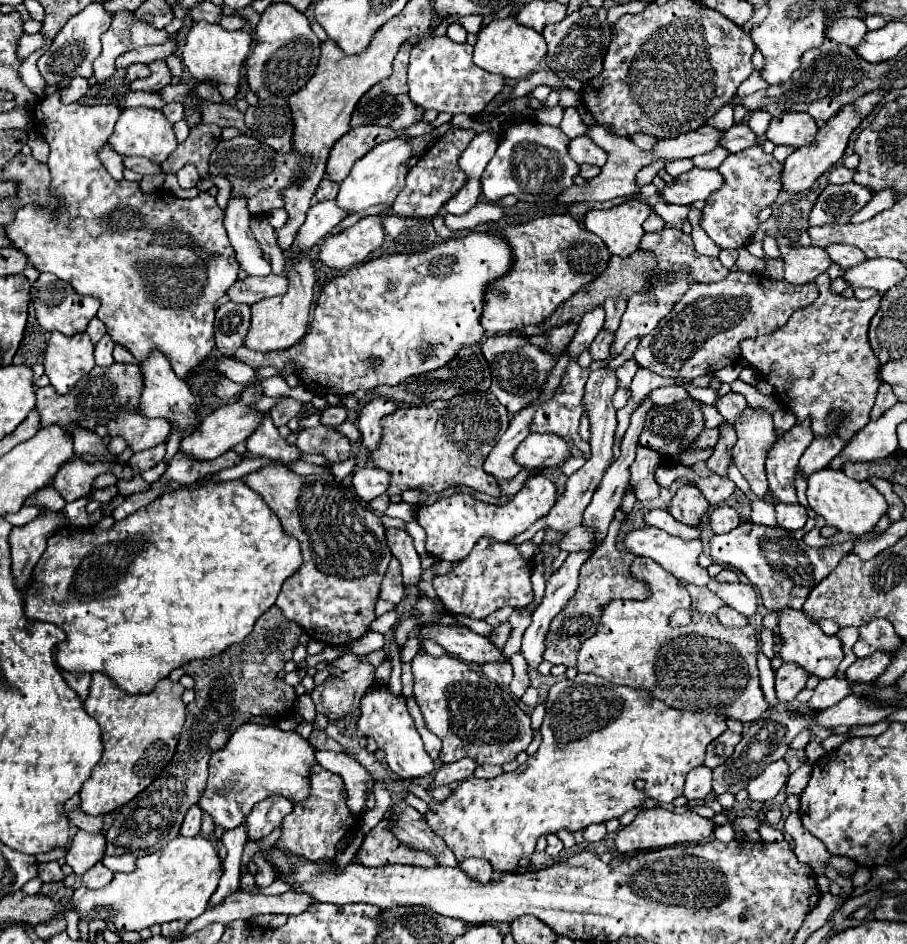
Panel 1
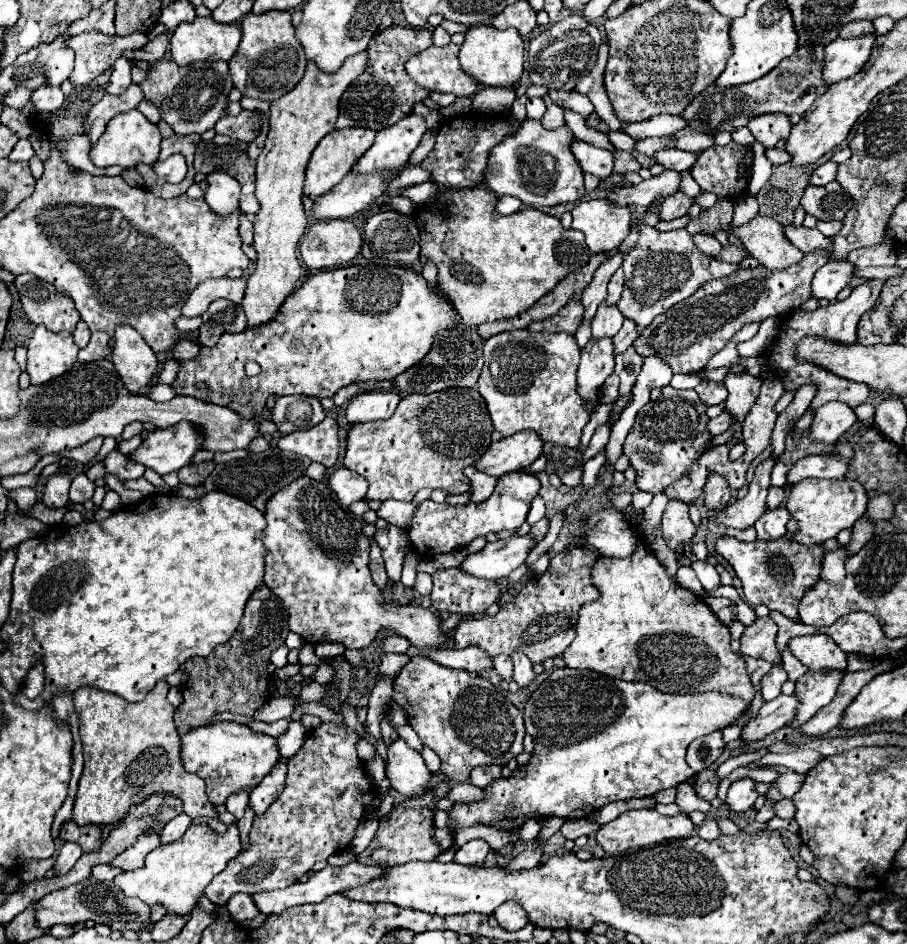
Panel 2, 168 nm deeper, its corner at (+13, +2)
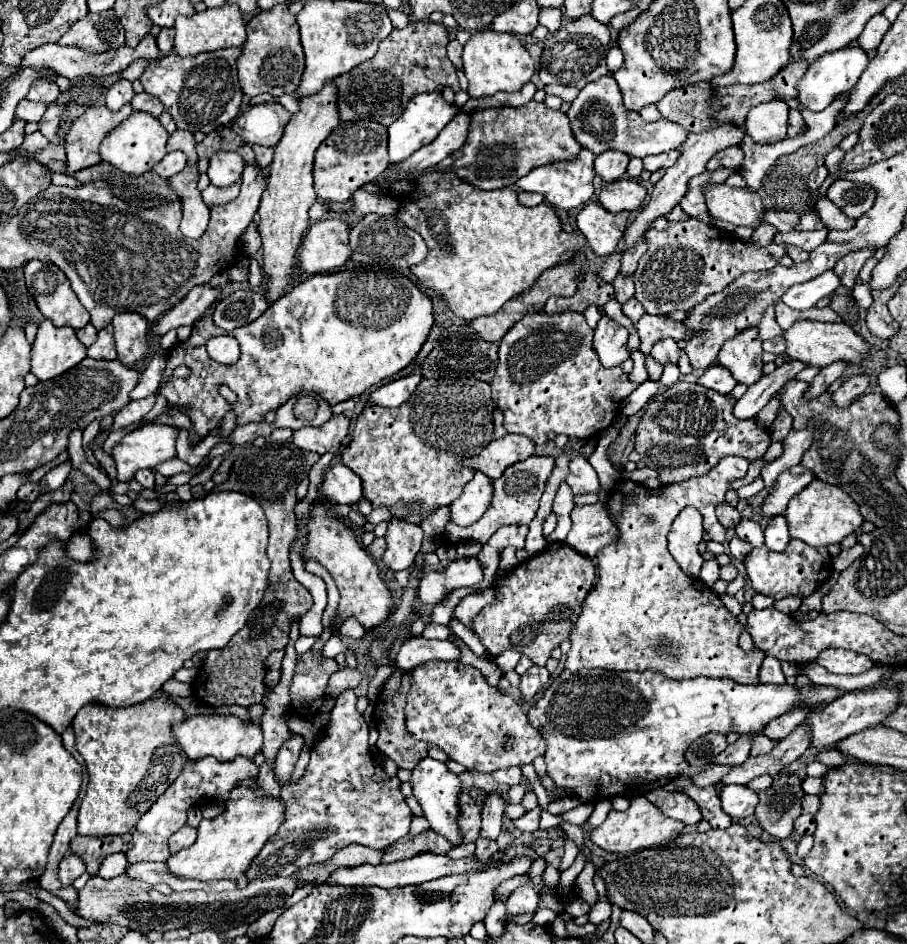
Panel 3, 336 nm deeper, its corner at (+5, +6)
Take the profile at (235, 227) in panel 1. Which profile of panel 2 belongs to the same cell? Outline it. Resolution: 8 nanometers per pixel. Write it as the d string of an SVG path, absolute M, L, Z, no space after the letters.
M212 172L206 176L206 182L208 182L208 190L204 200L208 202L208 206L220 216L232 214L240 198L238 180L228 176L226 172Z

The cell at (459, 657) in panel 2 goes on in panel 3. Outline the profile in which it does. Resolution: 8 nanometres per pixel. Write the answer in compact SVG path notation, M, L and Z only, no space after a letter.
M410 636L398 656L396 656L396 666L404 672L410 672L422 662L430 660L458 660L460 658L460 648L456 648L454 642L450 640L426 640L422 636Z

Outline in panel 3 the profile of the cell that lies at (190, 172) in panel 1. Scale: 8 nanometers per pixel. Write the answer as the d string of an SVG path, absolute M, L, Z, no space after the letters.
M176 150L176 152L168 152L156 166L154 166L154 172L162 178L170 178L178 172L182 172L186 168L186 154Z

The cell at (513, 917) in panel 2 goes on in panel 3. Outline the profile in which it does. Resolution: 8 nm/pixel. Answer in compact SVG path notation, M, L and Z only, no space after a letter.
M516 888L516 892L512 892L512 896L506 900L506 910L510 914L534 914L538 910L538 900L540 898L534 888Z

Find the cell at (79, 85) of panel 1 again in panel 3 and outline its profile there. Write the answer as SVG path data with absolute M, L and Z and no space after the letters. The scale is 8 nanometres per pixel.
M20 100L18 108L16 108L16 118L26 120L26 122L38 122L42 118L42 114L46 112L48 104L46 102L28 102L28 100Z

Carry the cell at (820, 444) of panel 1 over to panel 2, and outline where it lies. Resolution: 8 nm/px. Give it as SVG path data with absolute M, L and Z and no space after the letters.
M828 402L816 410L810 438L816 442L836 442L856 422L854 410L844 402Z

